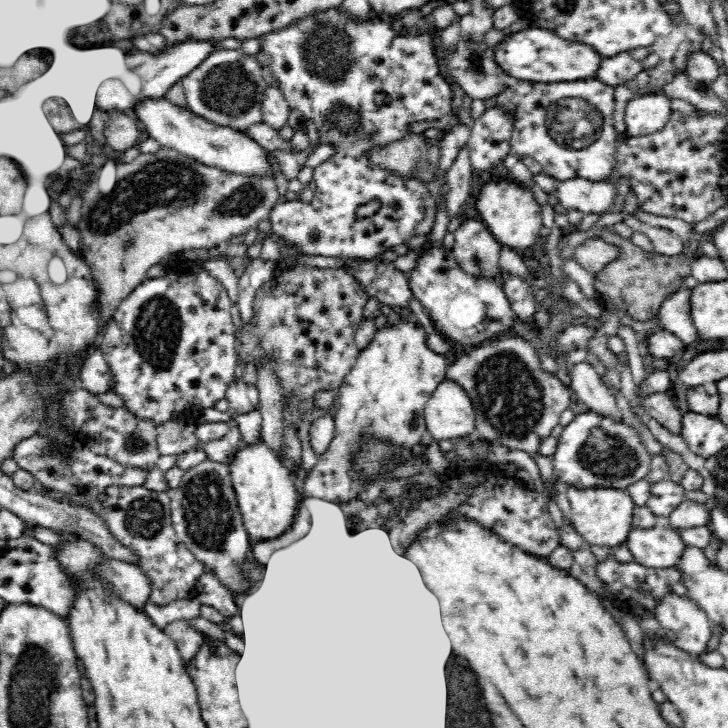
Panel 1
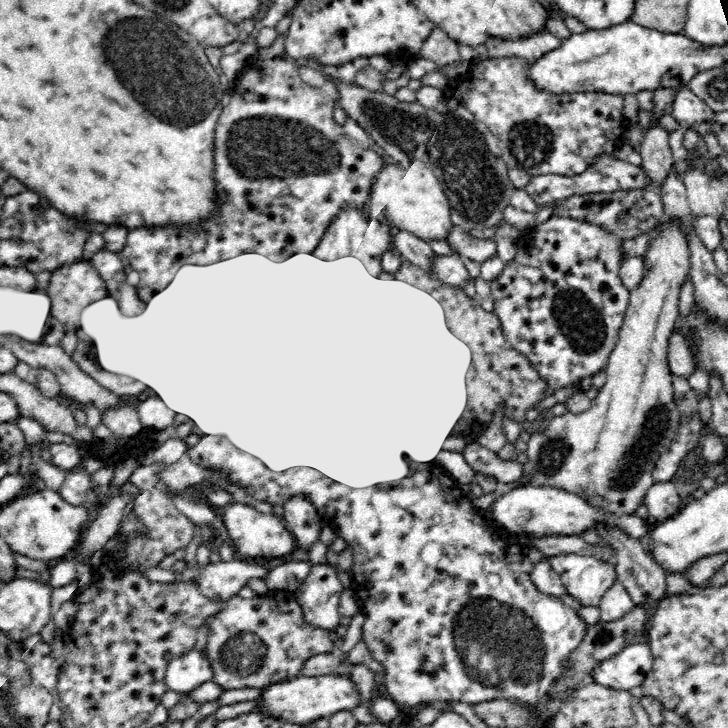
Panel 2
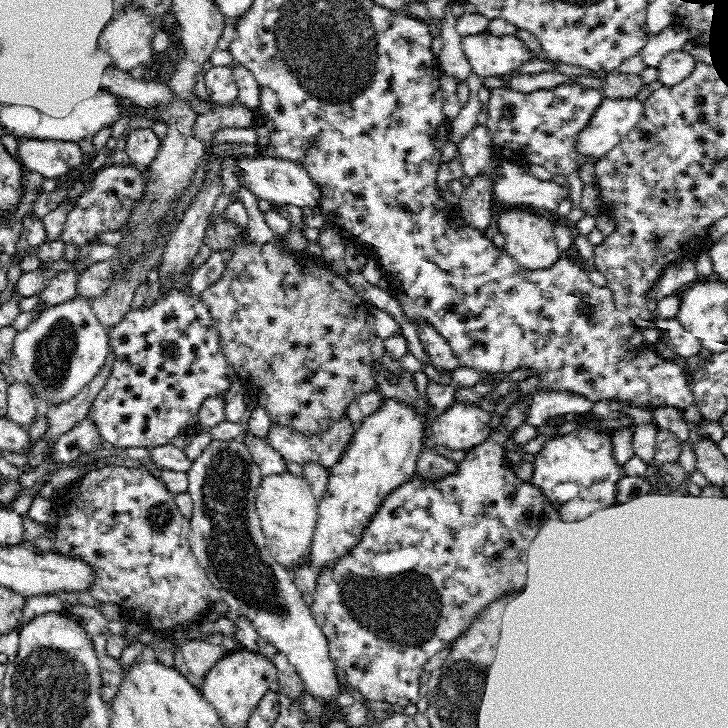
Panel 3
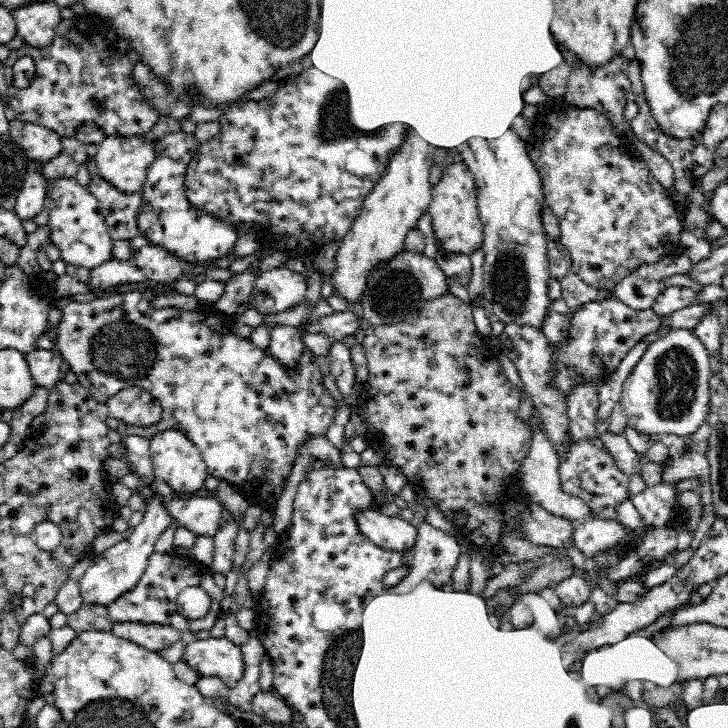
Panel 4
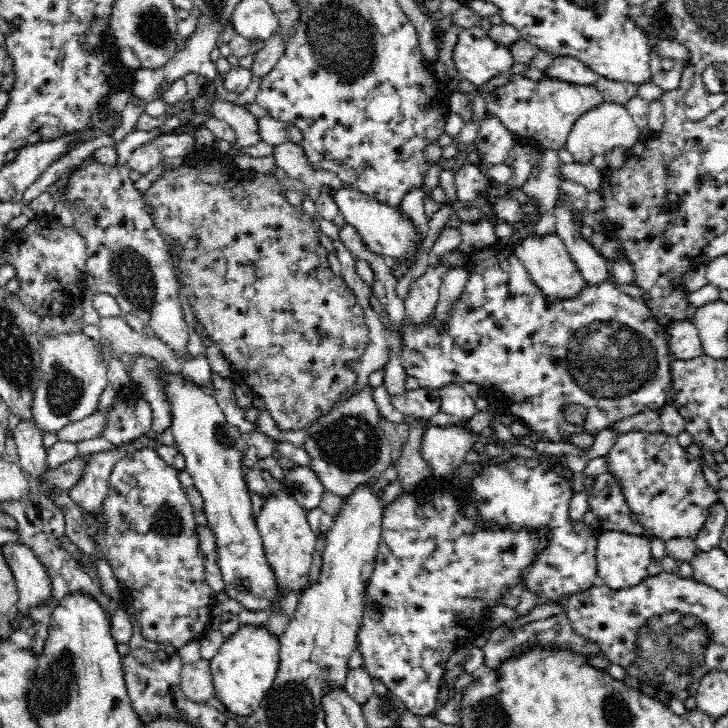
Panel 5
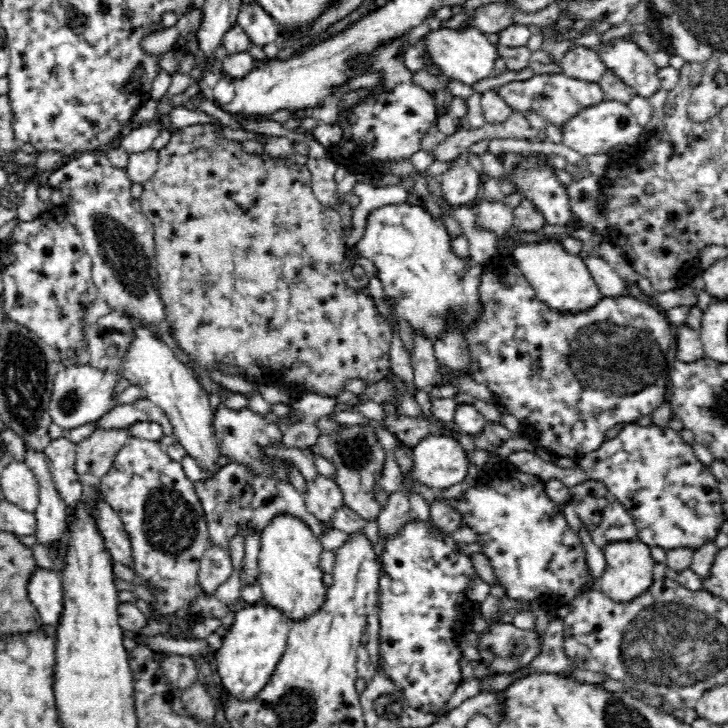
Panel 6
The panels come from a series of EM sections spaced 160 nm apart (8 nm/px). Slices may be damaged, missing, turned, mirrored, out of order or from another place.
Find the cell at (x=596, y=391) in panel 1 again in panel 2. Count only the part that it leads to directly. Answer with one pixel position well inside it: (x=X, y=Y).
(x=76, y=384)

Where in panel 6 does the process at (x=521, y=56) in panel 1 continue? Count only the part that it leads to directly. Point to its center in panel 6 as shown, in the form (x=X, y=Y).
(x=465, y=54)

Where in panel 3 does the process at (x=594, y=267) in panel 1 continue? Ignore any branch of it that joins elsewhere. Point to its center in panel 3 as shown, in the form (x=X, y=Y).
(x=697, y=155)

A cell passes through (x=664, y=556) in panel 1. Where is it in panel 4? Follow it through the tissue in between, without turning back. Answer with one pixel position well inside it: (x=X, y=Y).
(x=41, y=144)

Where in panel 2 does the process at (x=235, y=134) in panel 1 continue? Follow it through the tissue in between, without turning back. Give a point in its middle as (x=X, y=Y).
(x=543, y=511)

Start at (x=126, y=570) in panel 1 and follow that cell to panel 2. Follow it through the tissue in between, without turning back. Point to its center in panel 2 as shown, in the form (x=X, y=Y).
(x=626, y=58)

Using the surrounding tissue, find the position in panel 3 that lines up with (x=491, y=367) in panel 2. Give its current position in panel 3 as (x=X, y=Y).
(x=258, y=320)

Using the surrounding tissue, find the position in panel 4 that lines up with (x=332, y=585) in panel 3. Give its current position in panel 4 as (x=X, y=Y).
(x=418, y=149)

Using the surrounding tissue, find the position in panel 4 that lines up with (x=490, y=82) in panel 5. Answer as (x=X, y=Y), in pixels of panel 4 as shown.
(x=218, y=636)

